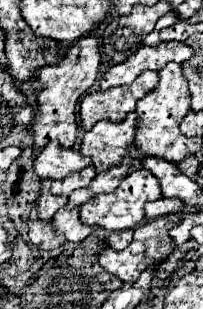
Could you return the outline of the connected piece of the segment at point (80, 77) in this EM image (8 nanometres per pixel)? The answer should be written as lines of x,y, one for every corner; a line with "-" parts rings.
92,28
92,34
86,34
84,38
76,40
64,54
64,58
54,66
42,66
36,76
44,84
44,90
38,94
38,106
36,106
36,120
34,120
34,156
50,142
58,140
62,148
72,148
78,134
78,122
76,122
76,106
78,100
90,90
98,76
100,68
100,50
98,50
98,38
96,28

